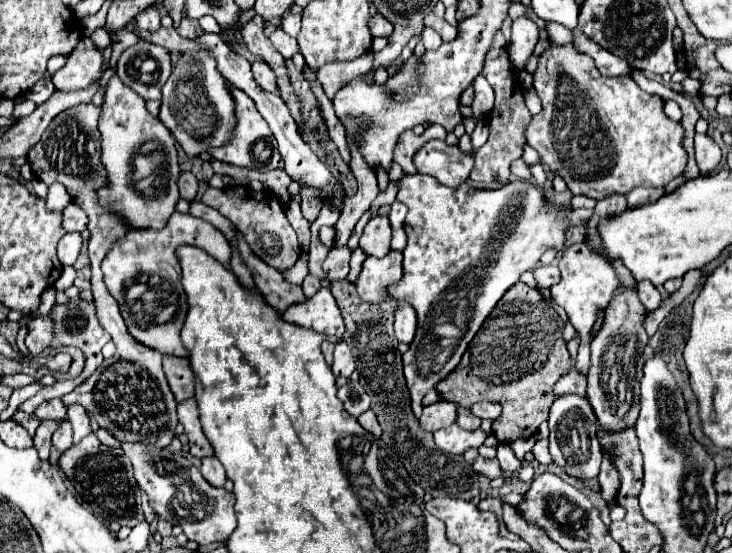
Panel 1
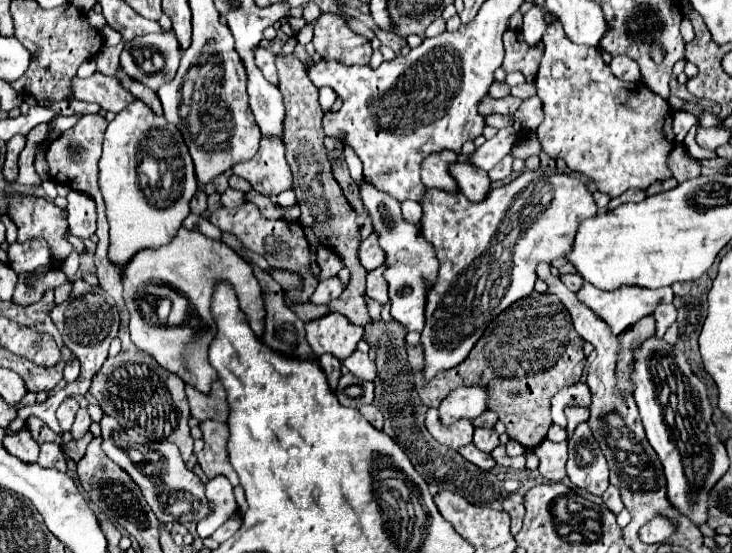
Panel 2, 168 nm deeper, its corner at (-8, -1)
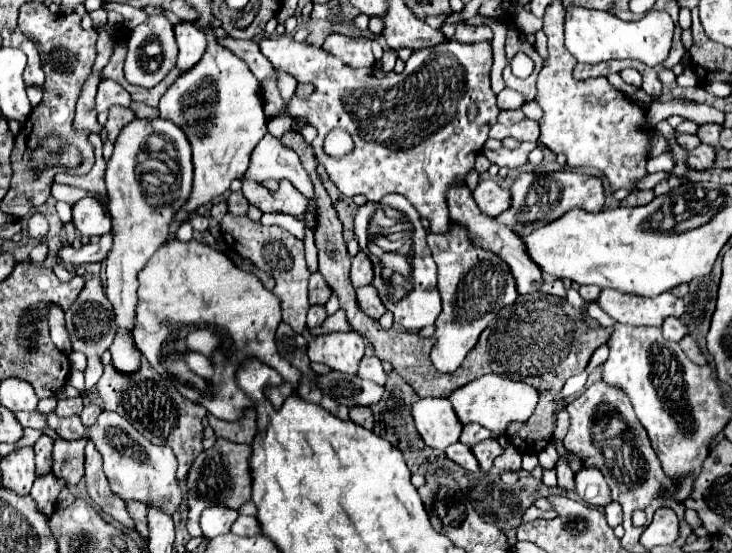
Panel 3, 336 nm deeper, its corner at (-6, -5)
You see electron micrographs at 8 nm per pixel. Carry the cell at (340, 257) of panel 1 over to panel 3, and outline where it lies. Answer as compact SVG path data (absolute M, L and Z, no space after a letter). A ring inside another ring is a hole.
M313 304L313 306L309 308L309 312L307 312L307 326L309 326L309 328L315 328L315 326L319 326L325 318L327 318L325 306Z

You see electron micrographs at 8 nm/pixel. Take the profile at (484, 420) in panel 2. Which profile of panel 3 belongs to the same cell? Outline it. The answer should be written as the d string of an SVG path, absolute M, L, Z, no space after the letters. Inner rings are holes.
M465 424L463 434L461 434L461 442L471 448L473 444L477 444L477 442L481 442L481 440L487 440L491 434L493 434L491 430L485 430L485 428L479 426L479 424Z

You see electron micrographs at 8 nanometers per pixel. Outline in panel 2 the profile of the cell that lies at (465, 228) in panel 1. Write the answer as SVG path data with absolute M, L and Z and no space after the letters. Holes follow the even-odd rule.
M525 170L507 186L493 188L483 202L471 202L461 192L449 194L443 190L427 190L425 198L421 200L421 206L423 206L421 232L435 246L439 260L439 274L437 282L429 288L427 294L427 310L425 310L427 322L421 332L421 342L425 346L427 380L431 380L441 370L449 370L461 364L475 346L475 342L485 332L487 324L495 316L499 316L505 308L509 308L513 302L533 292L533 284L537 280L535 276L537 262L541 260L551 262L555 258L565 258L565 254L573 246L577 226L585 218L597 214L593 194L583 180L559 172L541 172L541 170ZM547 194L551 194L553 200L541 212L541 196Z

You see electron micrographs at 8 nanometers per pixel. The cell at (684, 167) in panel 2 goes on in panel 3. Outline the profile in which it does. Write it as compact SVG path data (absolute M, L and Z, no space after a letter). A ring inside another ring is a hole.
M657 172L657 174L647 174L641 182L637 182L637 188L639 190L651 190L657 182L661 182L663 178L671 178L673 174L669 174L669 172Z

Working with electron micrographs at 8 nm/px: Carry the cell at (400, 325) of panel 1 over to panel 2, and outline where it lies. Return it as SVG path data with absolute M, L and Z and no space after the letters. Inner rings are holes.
M365 182L361 186L361 200L373 222L373 232L377 234L377 240L381 242L381 250L385 250L387 270L383 272L383 278L389 284L391 316L397 322L401 322L407 330L421 332L423 324L425 324L425 294L427 294L431 282L435 282L437 270L439 270L439 262L437 262L437 256L433 254L433 246L429 246L429 242L423 238L419 226L405 222L405 218L401 214L401 204L393 196L389 196ZM381 210L387 210L387 214L391 216L391 222L383 220Z

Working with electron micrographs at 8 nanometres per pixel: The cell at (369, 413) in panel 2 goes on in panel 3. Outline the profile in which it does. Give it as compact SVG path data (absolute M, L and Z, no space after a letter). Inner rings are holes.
M355 406L349 410L349 418L359 424L359 426L365 426L367 430L373 430L375 426L375 418L373 418L373 412L371 408L361 408L361 406Z

